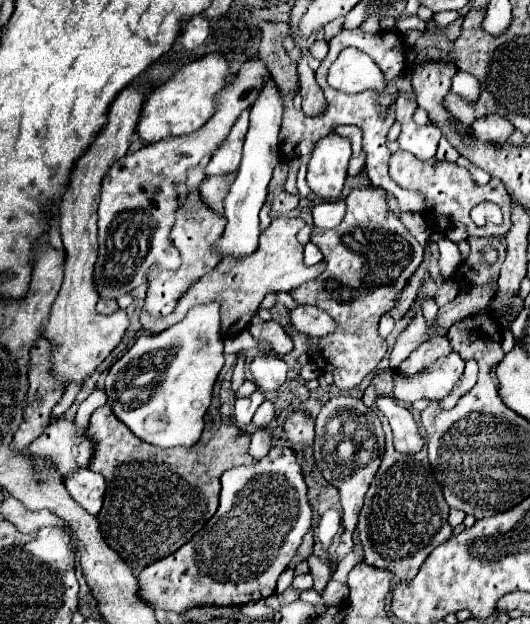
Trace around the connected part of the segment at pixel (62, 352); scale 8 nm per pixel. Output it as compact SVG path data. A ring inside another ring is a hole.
M139 82L119 92L119 96L109 106L107 124L97 134L93 144L85 150L85 154L77 160L67 184L67 192L59 202L59 229L67 252L65 282L51 308L49 324L45 326L43 336L47 336L47 340L51 340L51 344L55 346L53 372L59 378L63 378L65 384L83 382L121 342L130 323L125 310L119 309L109 316L99 314L95 310L99 296L97 288L93 288L93 264L97 260L97 206L99 206L101 178L109 170L109 164L127 154L127 148L137 130L141 100L143 92L139 88Z

